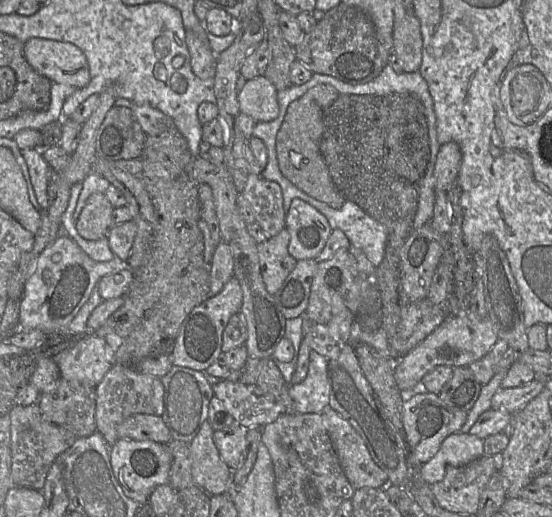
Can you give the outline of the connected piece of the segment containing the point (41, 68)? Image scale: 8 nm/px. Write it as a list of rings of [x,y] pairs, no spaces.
[[[31,38],[24,43],[24,56],[36,72],[52,83],[83,88],[90,81],[87,58],[72,43]]]

